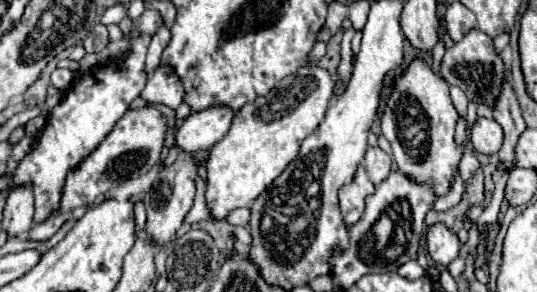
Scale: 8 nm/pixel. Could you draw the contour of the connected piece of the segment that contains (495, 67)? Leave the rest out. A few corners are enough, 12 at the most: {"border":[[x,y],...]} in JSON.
{"border":[[472,29],[444,53],[442,77],[494,109],[508,67]]}

